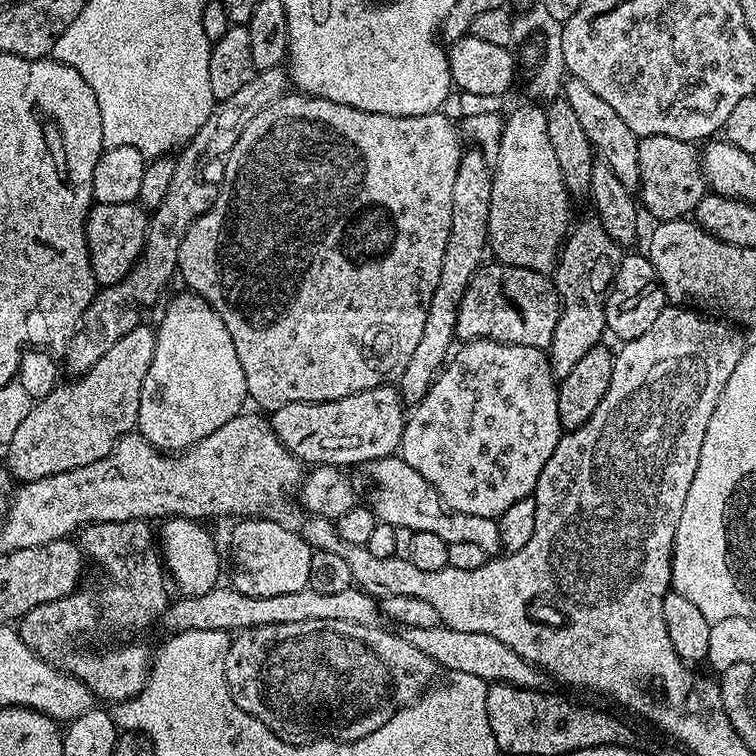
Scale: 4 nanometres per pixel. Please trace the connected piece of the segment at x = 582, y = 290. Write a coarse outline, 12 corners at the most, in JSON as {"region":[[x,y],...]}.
{"region":[[592,218],[554,265],[558,378],[606,336],[604,300],[621,245]]}

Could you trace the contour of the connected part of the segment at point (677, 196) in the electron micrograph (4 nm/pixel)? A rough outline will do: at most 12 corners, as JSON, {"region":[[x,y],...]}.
{"region":[[642,136],[638,200],[683,220],[706,195],[695,143]]}

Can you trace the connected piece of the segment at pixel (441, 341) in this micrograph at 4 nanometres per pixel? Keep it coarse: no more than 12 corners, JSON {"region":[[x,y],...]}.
{"region":[[480,150],[454,177],[450,238],[422,338],[398,378],[419,404],[457,339],[462,294],[485,263],[493,175]]}

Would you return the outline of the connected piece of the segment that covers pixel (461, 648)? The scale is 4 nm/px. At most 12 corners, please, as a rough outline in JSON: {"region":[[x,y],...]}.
{"region":[[446,627],[403,638],[451,673],[543,689],[547,675],[490,634]]}

